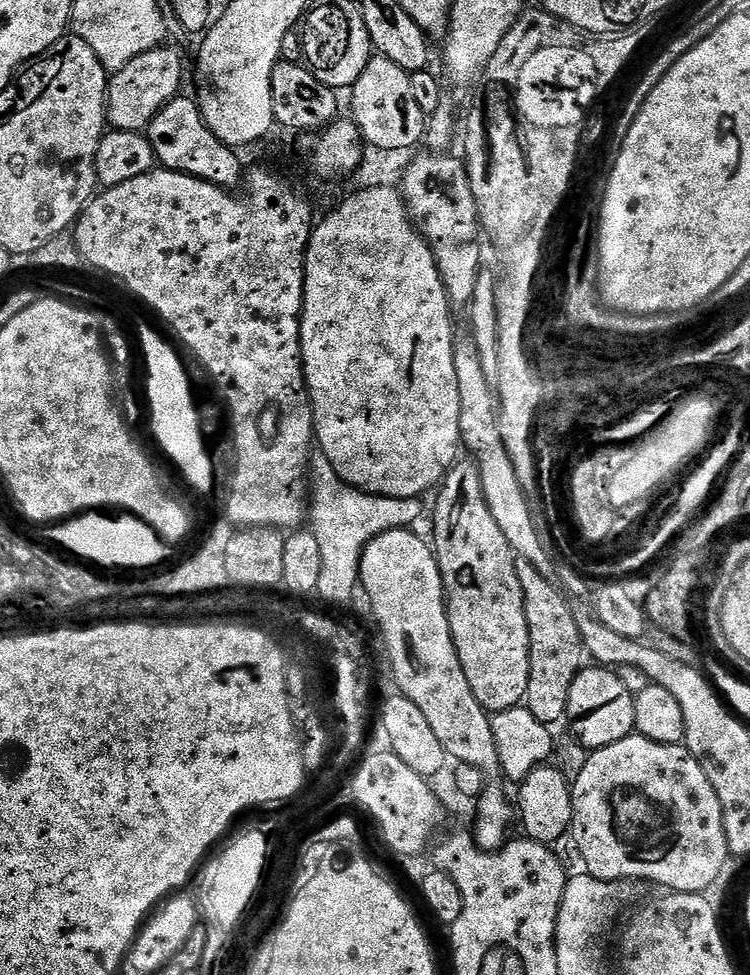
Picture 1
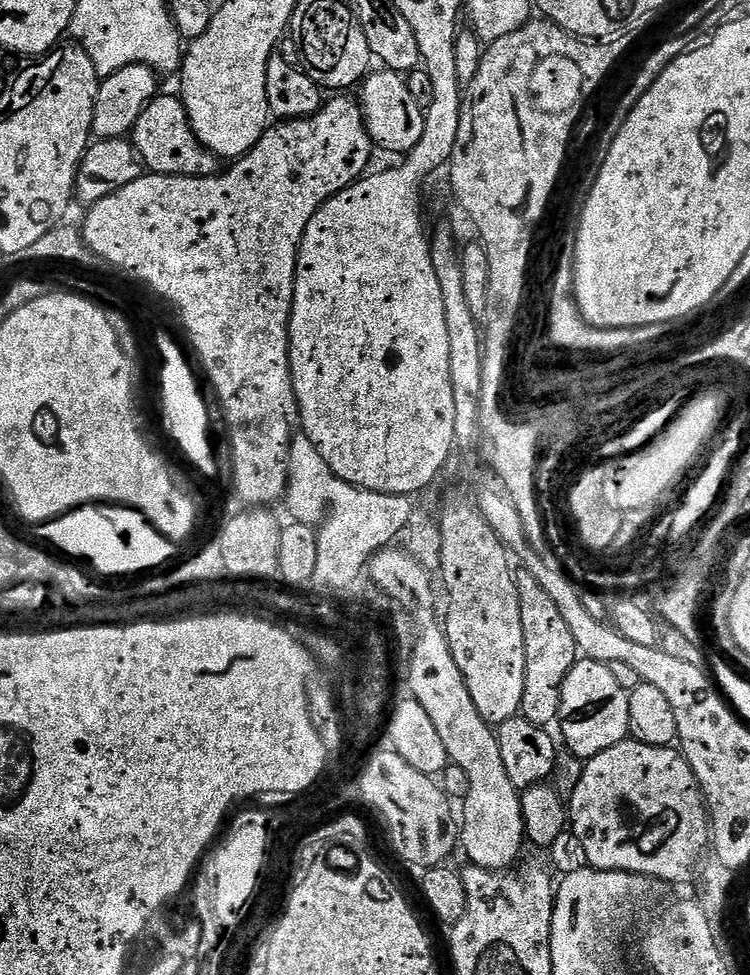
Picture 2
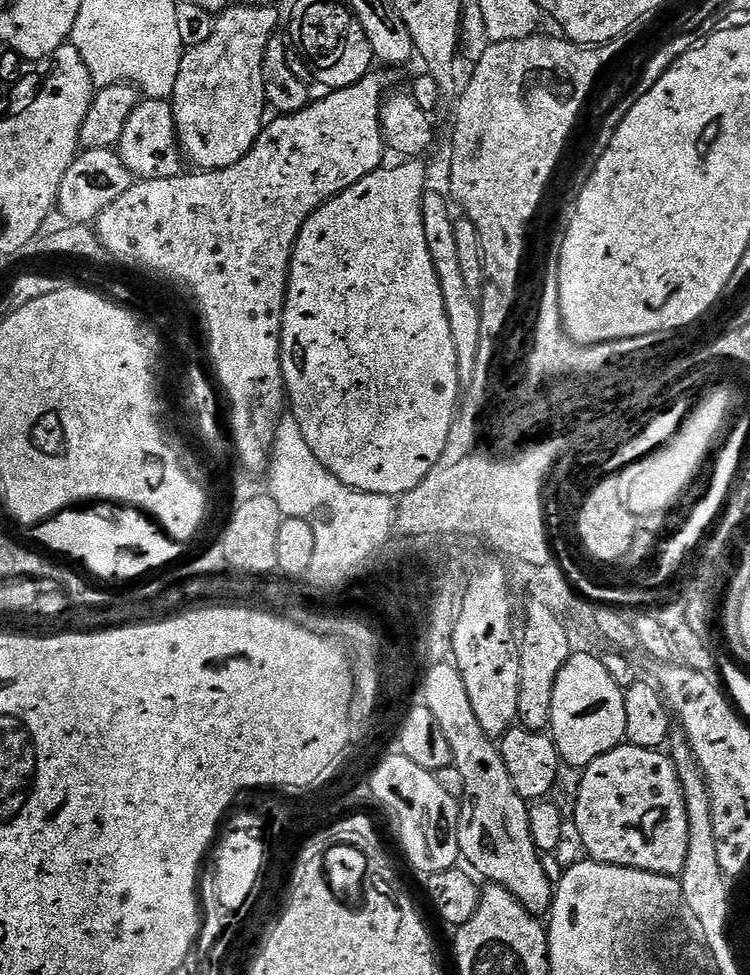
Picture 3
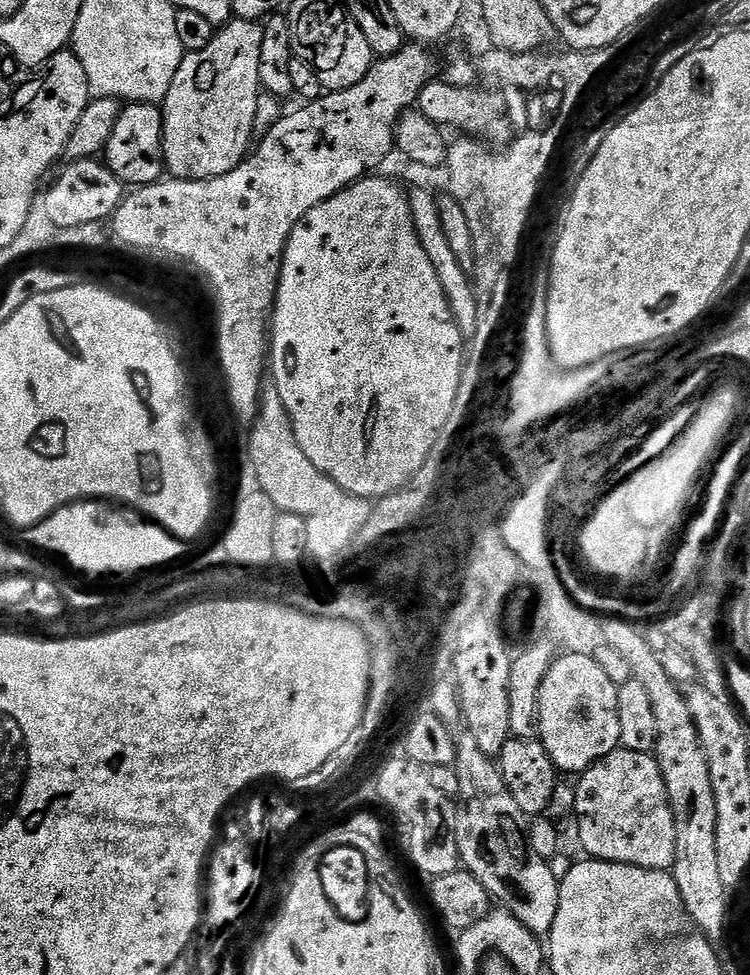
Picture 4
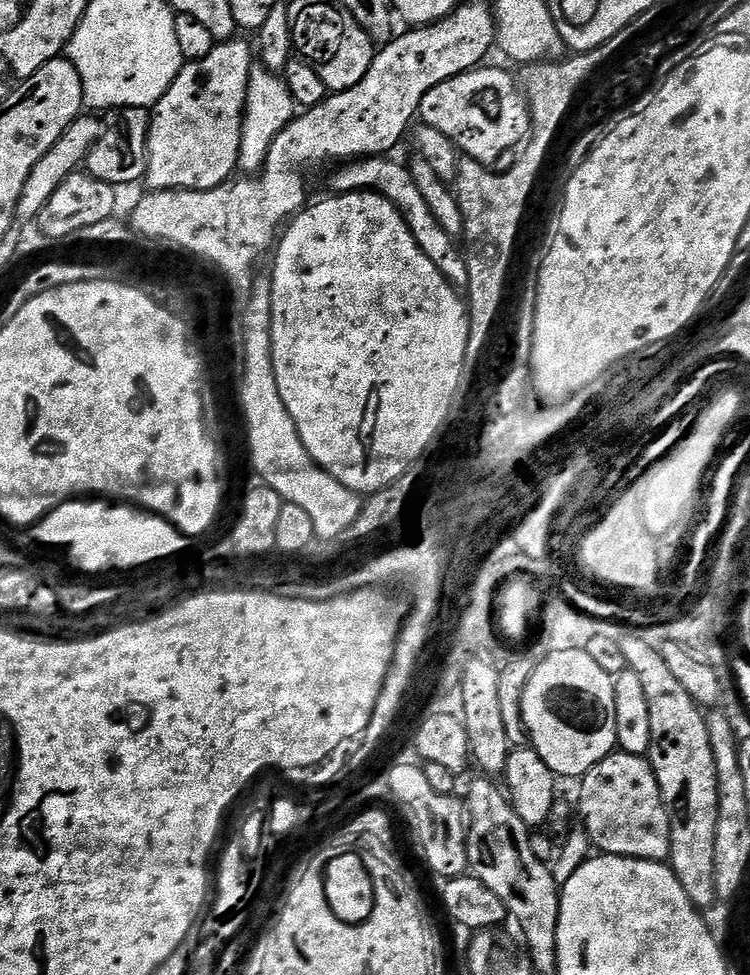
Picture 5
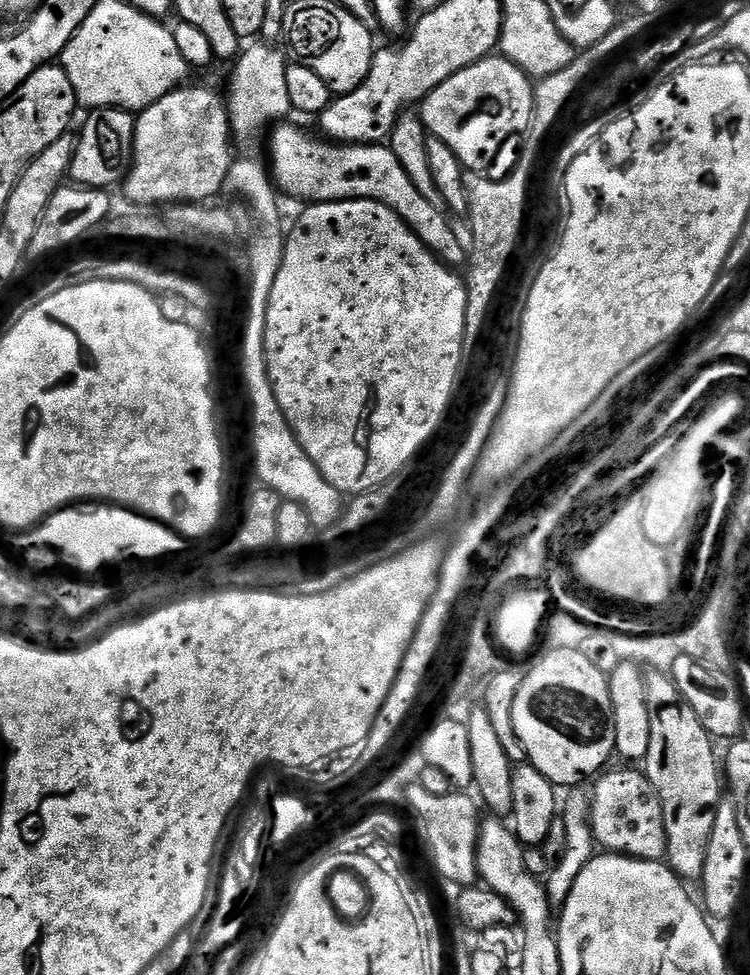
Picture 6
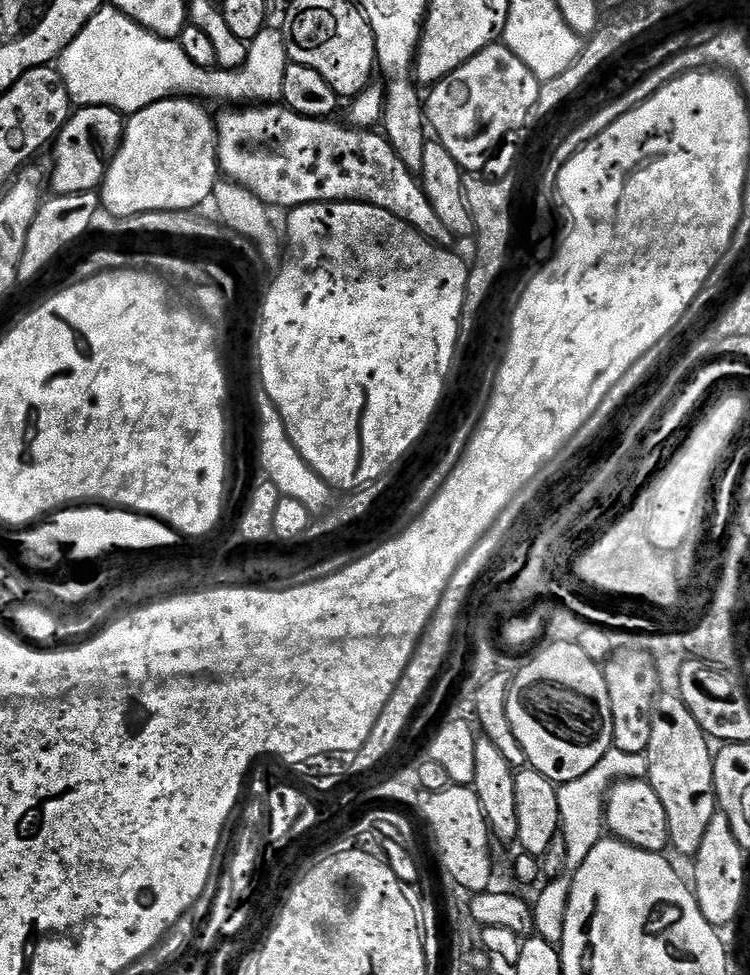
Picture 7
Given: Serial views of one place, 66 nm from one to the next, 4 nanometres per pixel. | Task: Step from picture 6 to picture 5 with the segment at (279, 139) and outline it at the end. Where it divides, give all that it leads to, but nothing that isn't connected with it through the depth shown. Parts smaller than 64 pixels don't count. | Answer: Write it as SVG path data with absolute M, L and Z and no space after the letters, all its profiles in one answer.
M374 156L357 158L337 168L340 169L332 176L331 191L333 193L343 194L375 190L381 196L387 196L389 202L404 216L404 221L407 222L409 230L414 234L422 254L426 254L426 258L430 258L430 262L434 262L434 266L438 266L438 270L451 282L453 288L457 290L467 289L470 274L468 273L468 261L465 253L454 237L446 234L446 230L442 230L442 226L438 226L438 221L434 219L434 213L430 210L430 206L426 206L426 198L422 198L418 186L414 186L414 178L405 165L403 168L402 165L395 164L392 158Z

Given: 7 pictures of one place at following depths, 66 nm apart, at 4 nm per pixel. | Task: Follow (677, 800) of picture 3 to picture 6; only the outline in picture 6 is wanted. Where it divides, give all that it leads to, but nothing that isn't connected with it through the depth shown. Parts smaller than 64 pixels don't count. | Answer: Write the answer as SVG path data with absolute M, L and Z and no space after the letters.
M620 766L613 772L604 770L595 777L592 792L590 791L590 815L592 817L592 835L596 837L597 845L601 849L607 850L612 854L621 856L634 856L638 860L663 861L668 854L666 846L666 826L662 818L662 802L650 786L648 777L643 771L634 769L632 766Z

